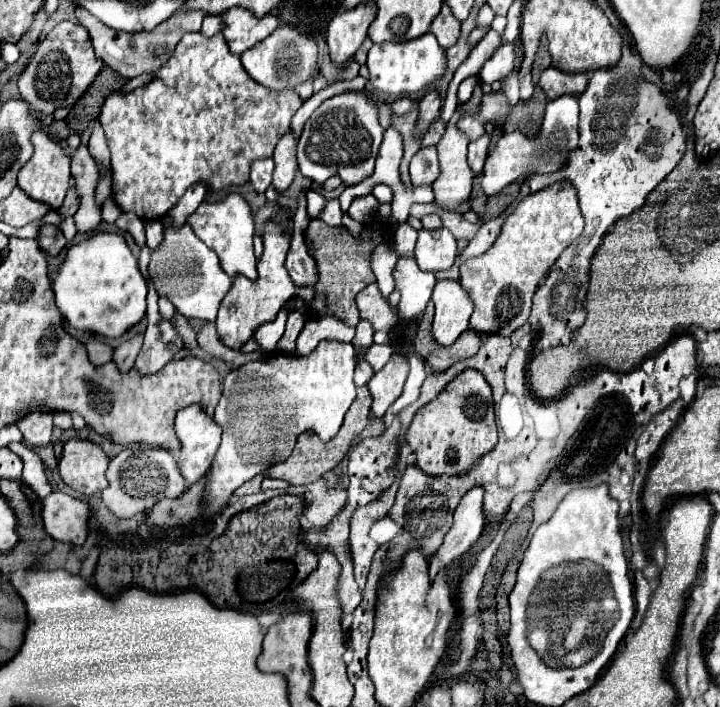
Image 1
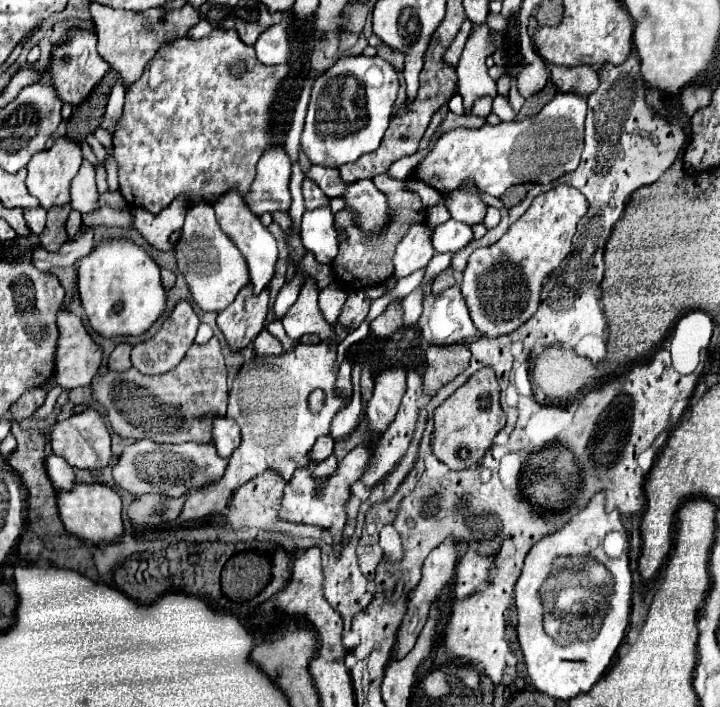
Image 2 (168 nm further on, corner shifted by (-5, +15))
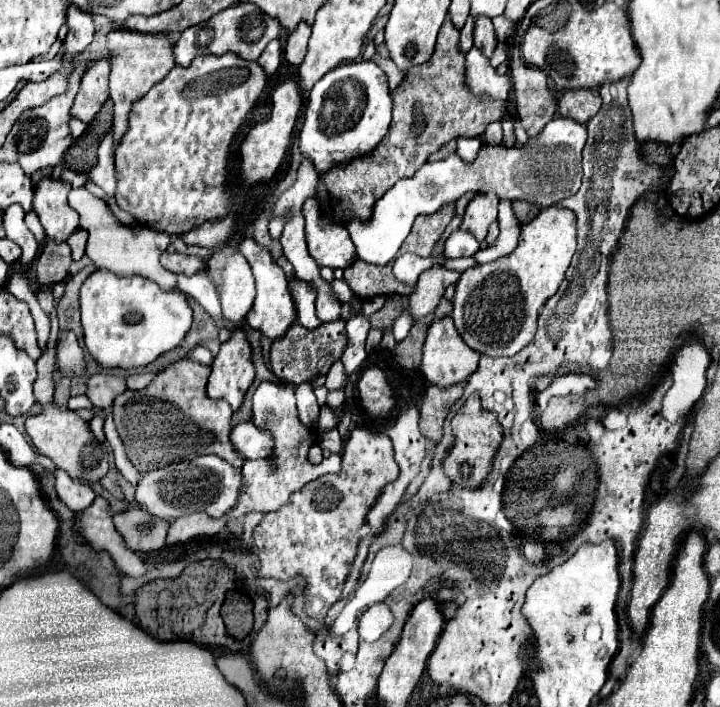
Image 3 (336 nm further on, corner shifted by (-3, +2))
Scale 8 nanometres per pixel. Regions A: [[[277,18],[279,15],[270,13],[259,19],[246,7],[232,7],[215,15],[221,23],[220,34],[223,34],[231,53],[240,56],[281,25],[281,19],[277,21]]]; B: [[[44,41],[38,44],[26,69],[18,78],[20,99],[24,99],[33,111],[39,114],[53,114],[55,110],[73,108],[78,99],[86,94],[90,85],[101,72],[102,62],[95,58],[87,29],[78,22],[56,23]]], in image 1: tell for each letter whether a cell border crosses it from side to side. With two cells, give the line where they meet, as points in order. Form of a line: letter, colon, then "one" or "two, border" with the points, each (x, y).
A: one
B: one

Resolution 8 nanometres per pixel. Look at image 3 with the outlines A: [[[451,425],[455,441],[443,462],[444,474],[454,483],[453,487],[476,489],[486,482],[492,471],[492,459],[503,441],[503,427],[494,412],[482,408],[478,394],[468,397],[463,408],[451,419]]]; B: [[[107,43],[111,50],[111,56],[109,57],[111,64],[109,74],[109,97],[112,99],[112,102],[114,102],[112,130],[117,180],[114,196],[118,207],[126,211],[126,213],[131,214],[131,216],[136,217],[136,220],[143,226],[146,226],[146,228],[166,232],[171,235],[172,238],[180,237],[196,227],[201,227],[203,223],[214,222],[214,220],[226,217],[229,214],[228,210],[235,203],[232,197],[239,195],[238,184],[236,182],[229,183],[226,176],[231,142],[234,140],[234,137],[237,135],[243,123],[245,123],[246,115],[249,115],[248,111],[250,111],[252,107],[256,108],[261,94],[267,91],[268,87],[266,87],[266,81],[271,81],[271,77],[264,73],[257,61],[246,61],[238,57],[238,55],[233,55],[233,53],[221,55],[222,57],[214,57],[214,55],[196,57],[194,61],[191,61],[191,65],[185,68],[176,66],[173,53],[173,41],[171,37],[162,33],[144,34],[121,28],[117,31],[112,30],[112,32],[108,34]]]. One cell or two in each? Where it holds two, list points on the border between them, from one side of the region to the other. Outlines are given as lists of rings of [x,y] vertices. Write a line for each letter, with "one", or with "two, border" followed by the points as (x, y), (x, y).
A: one
B: two, border (176, 66), (133, 103), (128, 115), (128, 127), (114, 151)

